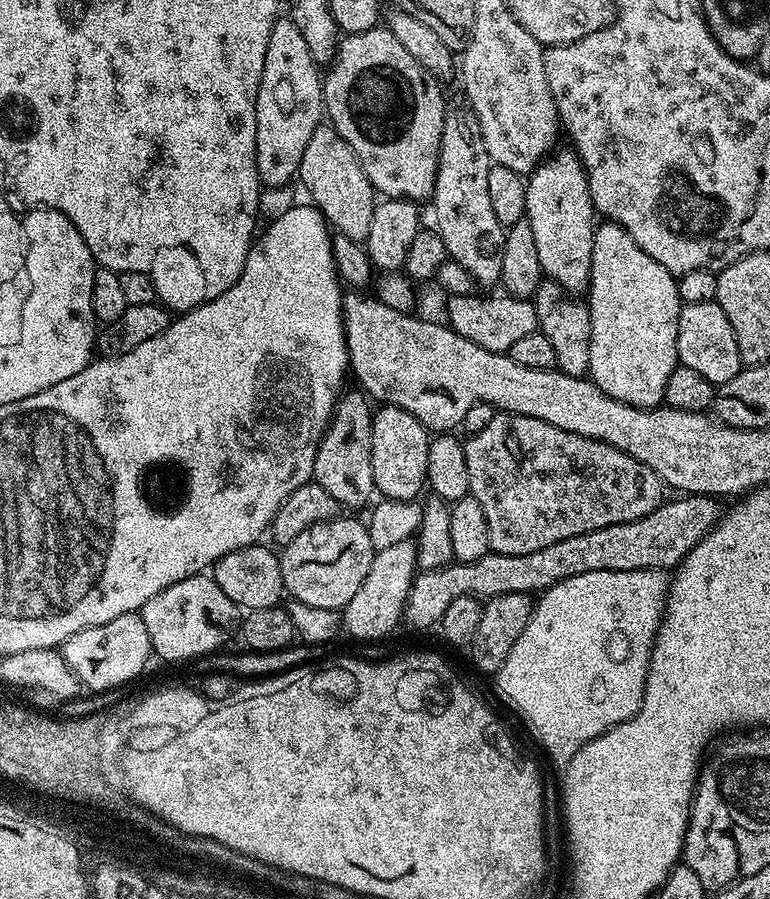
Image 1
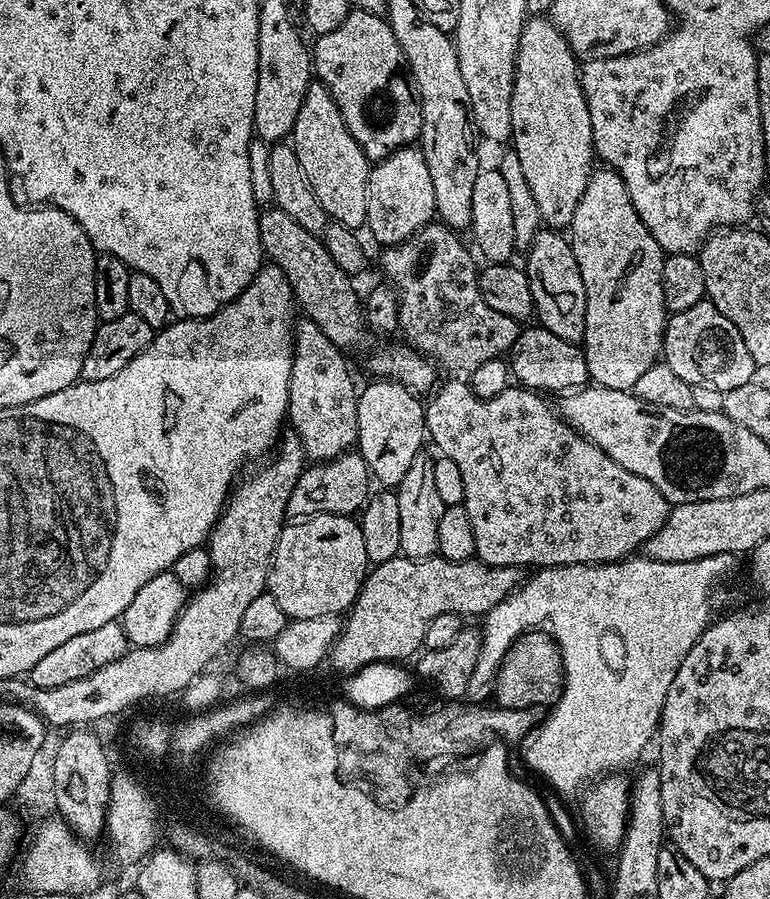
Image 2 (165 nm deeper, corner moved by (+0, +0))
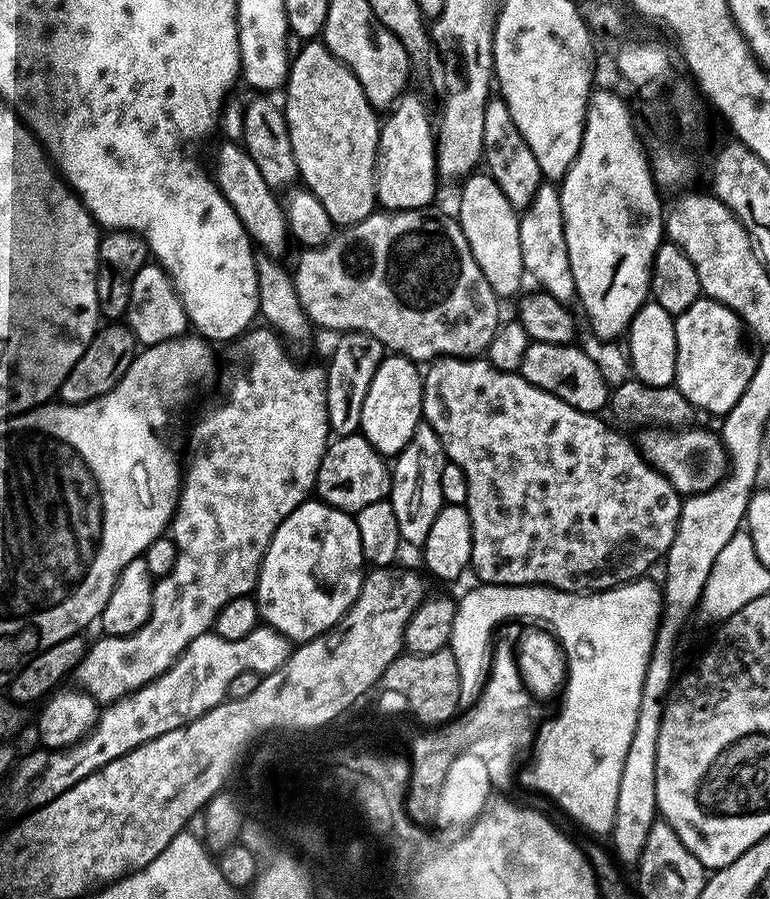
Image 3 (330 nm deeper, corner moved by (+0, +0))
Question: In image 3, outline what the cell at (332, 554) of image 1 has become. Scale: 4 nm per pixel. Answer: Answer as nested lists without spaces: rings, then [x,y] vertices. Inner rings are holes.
[[[309,498],[304,503],[298,505],[296,509],[289,514],[282,522],[282,526],[278,526],[278,530],[274,530],[274,538],[270,538],[270,546],[266,550],[264,560],[260,564],[260,577],[256,580],[254,589],[254,599],[256,601],[256,609],[260,611],[261,621],[267,627],[273,628],[278,634],[285,636],[289,642],[303,642],[313,640],[316,636],[321,636],[323,632],[329,632],[335,624],[337,624],[343,616],[350,610],[352,603],[358,598],[358,594],[362,590],[362,582],[366,575],[366,561],[362,554],[362,538],[358,538],[358,526],[356,525],[356,517],[351,512],[343,512],[334,506],[324,503],[319,498]]]

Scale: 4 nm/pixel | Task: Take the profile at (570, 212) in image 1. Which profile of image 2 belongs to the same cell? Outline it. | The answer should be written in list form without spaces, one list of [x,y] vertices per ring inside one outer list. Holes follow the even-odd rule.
[[[529,18],[524,21],[520,49],[516,55],[510,144],[518,154],[518,162],[522,162],[522,174],[526,174],[526,182],[530,182],[541,221],[553,230],[564,230],[571,225],[574,210],[578,210],[578,202],[582,202],[582,194],[594,171],[590,110],[580,85],[580,69],[577,56],[572,53],[564,35],[552,25],[551,19]]]

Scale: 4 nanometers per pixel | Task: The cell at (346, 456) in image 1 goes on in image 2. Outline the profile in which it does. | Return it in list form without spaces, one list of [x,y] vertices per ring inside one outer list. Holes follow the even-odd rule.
[[[307,318],[295,321],[292,333],[292,369],[288,383],[288,415],[291,431],[300,439],[300,447],[309,461],[323,462],[333,460],[349,451],[355,445],[358,434],[358,384],[352,381],[352,374],[348,370],[348,360],[345,353],[314,322]]]

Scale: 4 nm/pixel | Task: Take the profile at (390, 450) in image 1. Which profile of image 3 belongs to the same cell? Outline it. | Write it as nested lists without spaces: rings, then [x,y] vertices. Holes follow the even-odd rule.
[[[399,354],[385,355],[384,361],[374,370],[366,402],[362,402],[362,422],[359,435],[368,439],[370,446],[385,458],[395,458],[414,438],[414,430],[422,423],[424,414],[424,382],[417,361]]]

